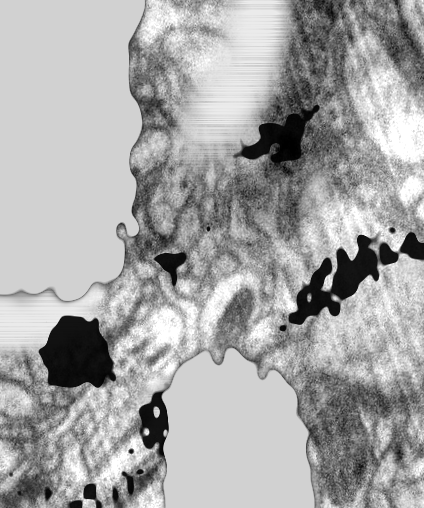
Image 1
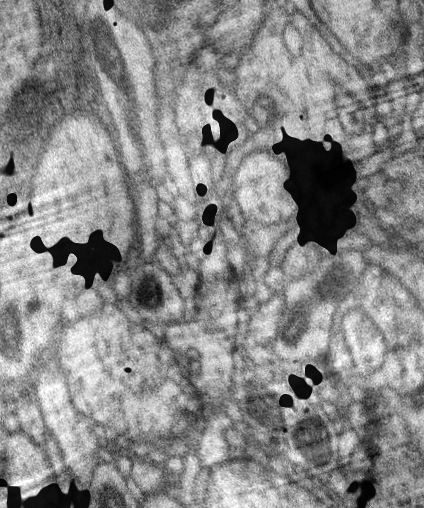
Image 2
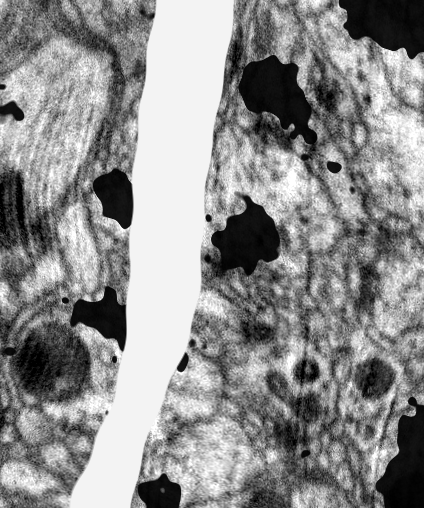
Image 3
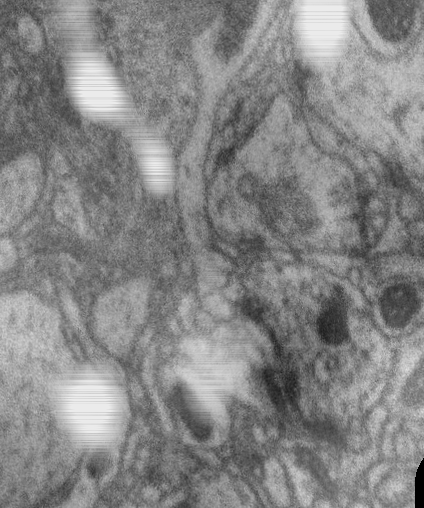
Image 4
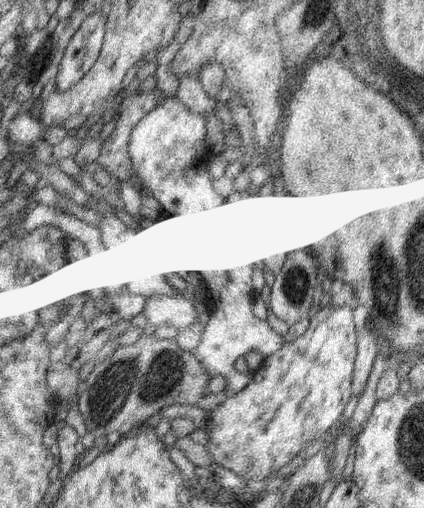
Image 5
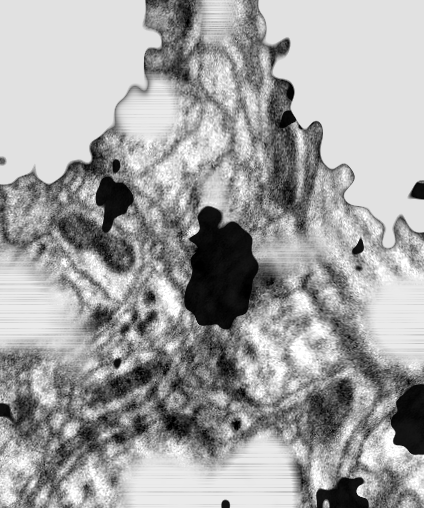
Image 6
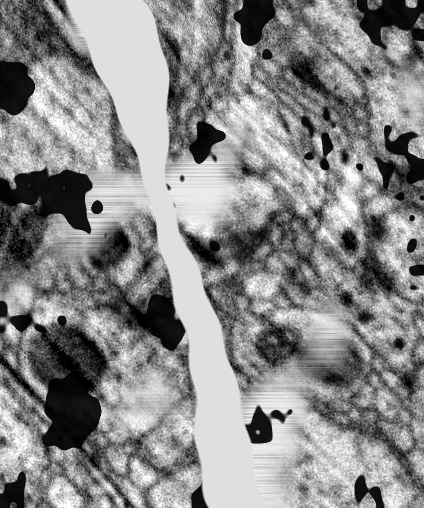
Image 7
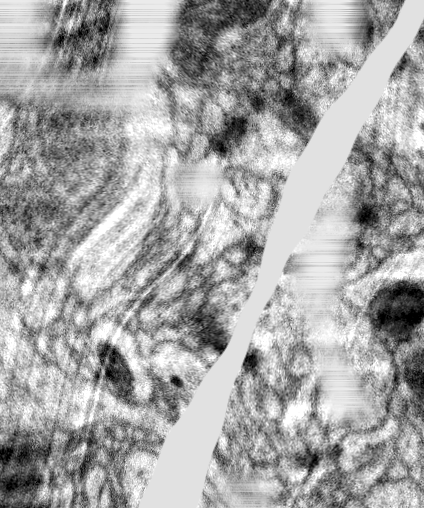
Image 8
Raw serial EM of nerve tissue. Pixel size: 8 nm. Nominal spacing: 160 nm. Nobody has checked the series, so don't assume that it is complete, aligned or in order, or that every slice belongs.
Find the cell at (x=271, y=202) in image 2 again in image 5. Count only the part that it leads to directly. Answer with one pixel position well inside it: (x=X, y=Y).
(x=166, y=149)

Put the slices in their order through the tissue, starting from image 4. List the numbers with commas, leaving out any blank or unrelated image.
4, 8, 1, 6, 2, 5, 7, 3

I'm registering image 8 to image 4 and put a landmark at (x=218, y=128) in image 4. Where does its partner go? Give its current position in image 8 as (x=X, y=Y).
(x=198, y=123)

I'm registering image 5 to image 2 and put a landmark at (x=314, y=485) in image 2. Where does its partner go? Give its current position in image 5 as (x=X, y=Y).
(x=92, y=455)

